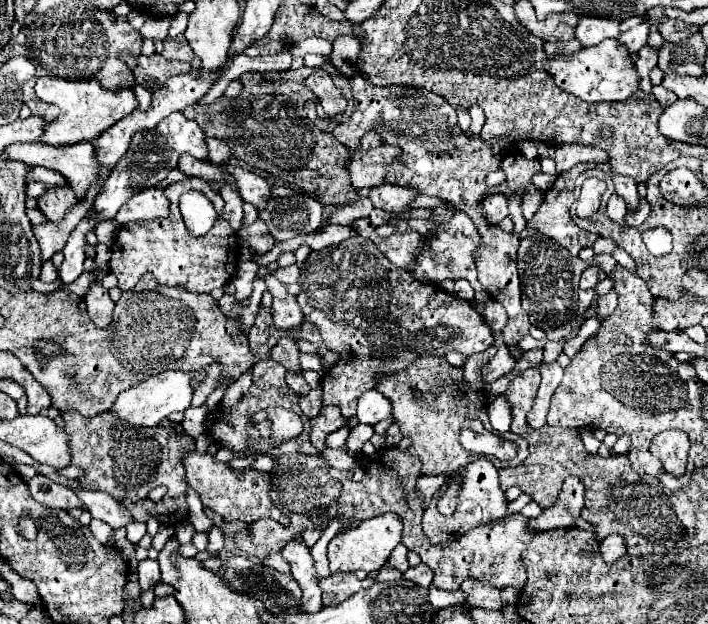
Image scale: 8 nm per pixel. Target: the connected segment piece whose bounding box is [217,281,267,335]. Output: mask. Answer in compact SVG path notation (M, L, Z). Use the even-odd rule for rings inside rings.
M255 281L251 296L245 299L243 303L235 303L234 295L224 294L218 301L217 307L221 309L221 313L229 319L239 319L241 321L241 331L243 335L249 333L253 321L257 317L260 309L261 298L267 290L266 284L263 281Z

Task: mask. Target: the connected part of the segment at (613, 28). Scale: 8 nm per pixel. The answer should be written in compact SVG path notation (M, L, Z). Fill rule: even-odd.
M581 17L579 25L575 25L575 39L583 47L593 47L603 39L619 37L619 21L599 19L599 17Z

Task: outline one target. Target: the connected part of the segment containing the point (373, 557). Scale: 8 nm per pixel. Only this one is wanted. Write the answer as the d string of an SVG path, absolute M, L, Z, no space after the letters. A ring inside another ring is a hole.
M383 513L377 517L371 517L367 521L361 521L355 529L347 529L343 533L337 533L329 543L329 563L331 573L339 571L379 571L385 561L389 559L391 551L401 543L401 517L397 513Z

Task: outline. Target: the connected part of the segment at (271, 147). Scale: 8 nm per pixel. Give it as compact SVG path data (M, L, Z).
M301 67L295 71L243 73L239 77L243 83L239 97L219 97L215 103L193 105L183 115L193 119L207 137L227 141L235 159L267 171L273 179L301 187L325 205L349 205L359 199L345 167L345 155L349 151L335 139L327 139L327 131L317 129L303 111L305 101L315 99L313 91L305 85L305 79L315 71Z

